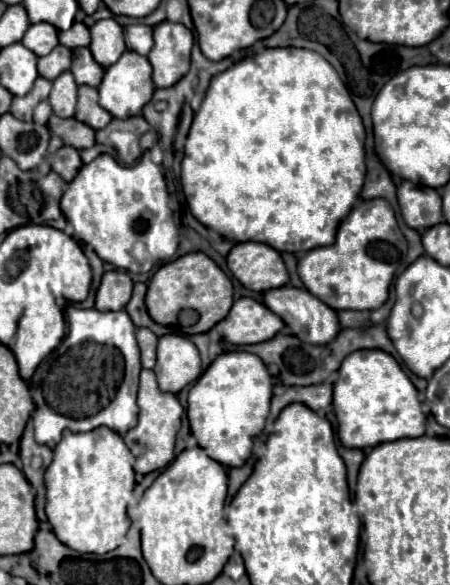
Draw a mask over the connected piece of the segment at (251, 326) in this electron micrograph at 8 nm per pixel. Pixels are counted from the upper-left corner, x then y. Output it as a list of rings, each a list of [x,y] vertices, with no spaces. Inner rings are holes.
[[[239,298],[215,328],[223,340],[245,346],[273,338],[285,328],[285,322],[255,298]]]

